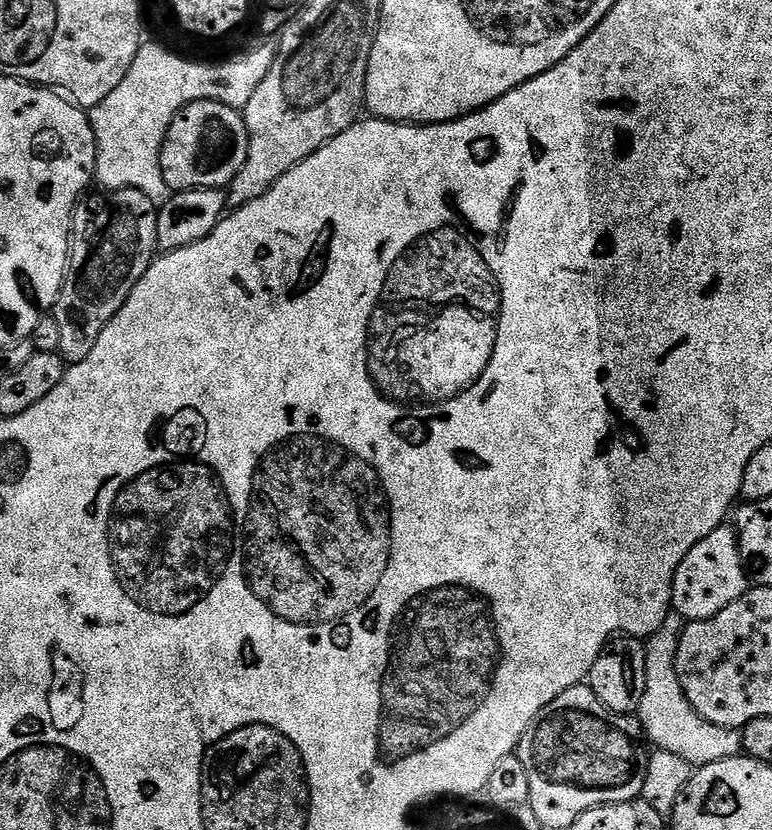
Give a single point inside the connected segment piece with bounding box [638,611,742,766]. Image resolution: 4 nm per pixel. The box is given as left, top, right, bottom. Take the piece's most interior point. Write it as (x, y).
(665, 714)

